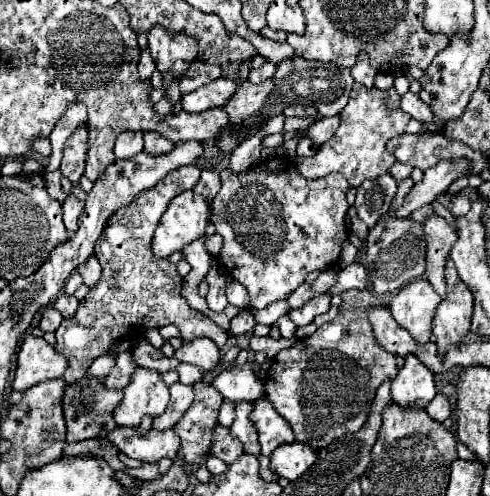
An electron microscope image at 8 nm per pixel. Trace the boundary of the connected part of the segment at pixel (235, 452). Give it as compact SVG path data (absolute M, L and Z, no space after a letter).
M217 426L215 428L215 440L211 440L211 454L221 458L223 462L231 464L243 454L243 446L239 444L239 440L235 440L229 434L229 428Z

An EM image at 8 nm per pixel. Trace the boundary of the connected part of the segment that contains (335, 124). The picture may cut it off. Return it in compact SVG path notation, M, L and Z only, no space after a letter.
M339 116L319 118L307 128L307 138L311 138L317 146L321 146L335 134L335 128L339 128Z

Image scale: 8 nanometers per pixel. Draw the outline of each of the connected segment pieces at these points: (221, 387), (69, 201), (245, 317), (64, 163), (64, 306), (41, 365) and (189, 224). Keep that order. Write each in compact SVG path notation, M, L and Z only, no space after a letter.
M247 364L247 370L241 366L233 366L223 370L219 376L211 382L225 400L237 404L237 402L253 402L263 396L263 382L259 376L255 376L255 370L251 364Z
M69 194L63 202L63 222L69 228L69 232L77 230L77 222L79 222L79 214L83 212L83 202L77 200L73 194Z
M243 312L243 314L239 314L237 318L231 320L231 330L229 332L233 336L239 336L239 334L247 334L249 330L253 330L253 326L255 326L253 316L249 312Z
M81 124L75 128L71 138L67 140L63 148L63 160L61 160L61 174L67 176L73 184L79 184L83 172L85 172L85 160L87 160L87 150L89 150L89 134L87 134L87 124Z
M61 294L61 296L53 302L53 308L59 310L59 312L63 314L63 318L67 318L67 316L73 316L73 314L77 312L79 300L77 300L75 296L65 296L65 294Z
M25 336L21 350L17 354L17 370L13 380L13 390L25 392L27 388L43 382L61 378L67 368L63 354L55 352L43 338Z
M193 190L181 192L169 202L161 222L153 234L151 250L157 258L183 250L183 246L203 236L207 226L207 202Z

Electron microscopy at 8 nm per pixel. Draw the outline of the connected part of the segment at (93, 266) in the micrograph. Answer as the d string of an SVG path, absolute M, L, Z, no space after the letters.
M91 256L85 264L81 264L81 266L77 268L77 272L81 274L85 286L93 286L93 284L99 280L99 276L101 276L101 266L99 266L97 258Z

